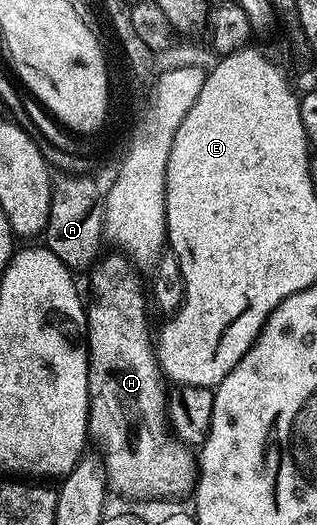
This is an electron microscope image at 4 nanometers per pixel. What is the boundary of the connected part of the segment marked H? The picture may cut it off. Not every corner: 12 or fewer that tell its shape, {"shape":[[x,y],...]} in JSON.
{"shape":[[126,254],[88,270],[88,430],[113,493],[189,495],[148,290]]}

